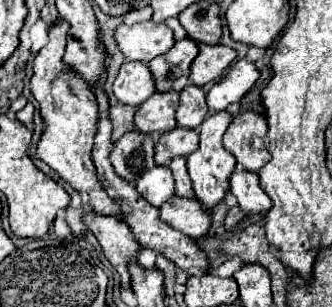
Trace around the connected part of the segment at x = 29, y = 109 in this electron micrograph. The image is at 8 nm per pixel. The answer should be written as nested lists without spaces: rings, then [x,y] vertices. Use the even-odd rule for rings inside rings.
[[[27,102],[27,104],[25,104],[25,108],[17,112],[17,120],[19,120],[21,124],[25,124],[29,130],[33,128],[33,110],[35,110],[35,108],[33,108],[33,104],[31,104],[31,102]]]

